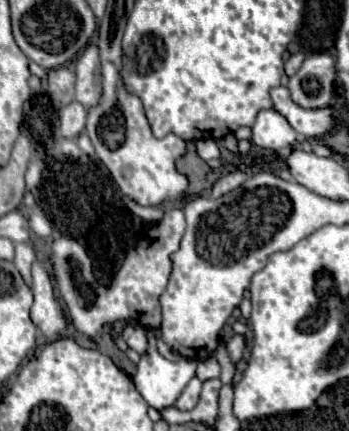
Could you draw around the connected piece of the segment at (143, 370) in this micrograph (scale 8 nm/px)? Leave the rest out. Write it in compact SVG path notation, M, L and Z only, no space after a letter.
M147 329L149 335L149 351L141 357L137 365L137 373L133 375L133 383L143 399L155 407L157 411L171 407L187 387L187 383L195 377L197 361L181 357L179 361L169 361L161 357L155 349L155 333Z

